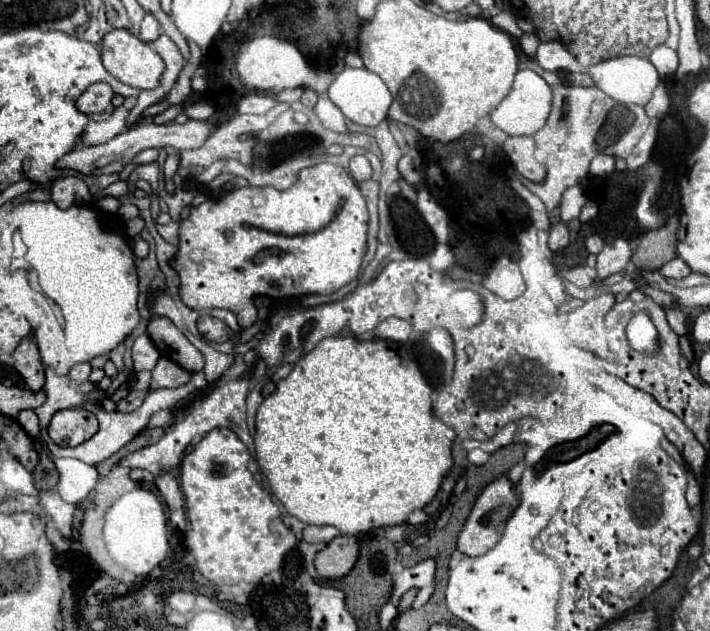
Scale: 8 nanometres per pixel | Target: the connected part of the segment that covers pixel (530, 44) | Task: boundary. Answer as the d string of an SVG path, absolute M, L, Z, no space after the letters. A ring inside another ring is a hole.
M525 33L521 39L519 39L519 47L523 49L523 53L527 55L527 57L535 57L535 51L537 51L537 47L539 47L539 39L535 37L535 35L531 35L531 33Z

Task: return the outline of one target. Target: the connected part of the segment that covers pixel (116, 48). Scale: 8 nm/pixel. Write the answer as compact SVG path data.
M115 29L103 37L101 43L101 53L103 53L103 63L105 69L117 77L121 83L137 87L137 89L155 89L159 87L159 79L165 71L165 61L151 49L151 45L143 43L139 37L131 35L125 29Z

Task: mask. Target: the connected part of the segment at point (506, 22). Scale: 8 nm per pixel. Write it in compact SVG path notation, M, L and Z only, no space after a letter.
M499 11L497 15L493 15L493 17L491 17L491 23L493 23L495 27L499 27L501 31L509 33L509 35L511 35L511 37L515 37L515 39L519 39L519 37L523 35L523 31L517 27L515 15L513 15L513 13L509 13L509 11Z

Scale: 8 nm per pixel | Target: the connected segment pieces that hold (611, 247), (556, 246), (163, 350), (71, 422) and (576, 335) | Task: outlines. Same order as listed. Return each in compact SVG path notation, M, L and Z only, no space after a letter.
M615 239L613 243L605 245L605 249L597 255L597 277L605 279L623 271L631 259L631 253L633 251L627 239Z
M561 221L561 223L553 225L553 229L549 233L549 247L551 247L551 251L561 251L567 245L569 245L569 227L567 227L567 223Z
M153 317L149 321L147 333L159 353L167 359L173 359L187 371L201 371L203 369L202 354L187 341L187 337L165 317Z
M87 409L57 411L47 429L49 437L59 447L75 447L97 433L97 419Z
M603 293L595 299L589 299L583 307L571 311L567 315L565 333L567 337L581 349L587 349L603 359L613 359L607 349L607 341L603 335L603 317L613 307L615 297L611 293Z

